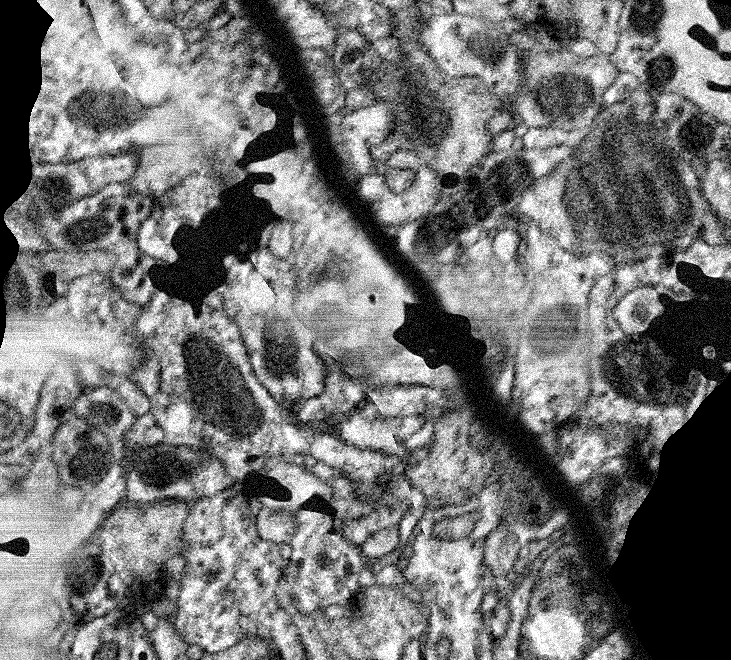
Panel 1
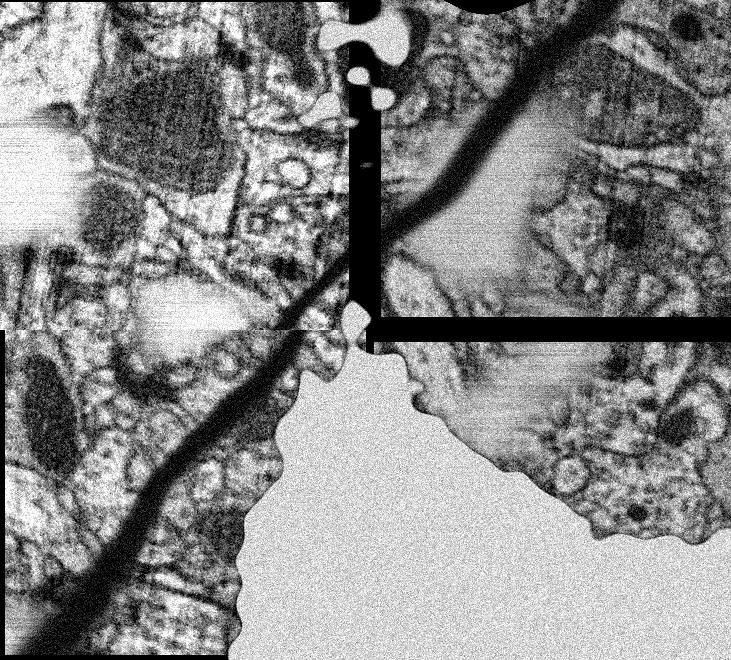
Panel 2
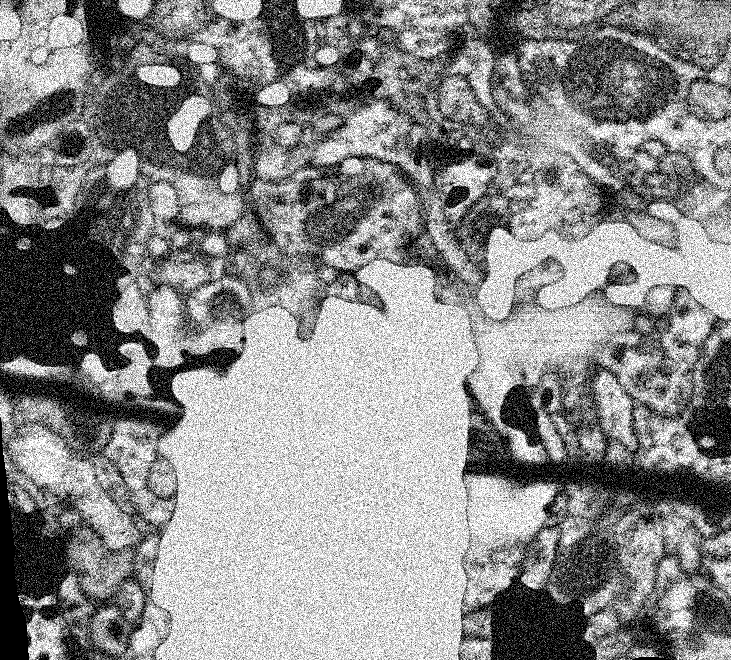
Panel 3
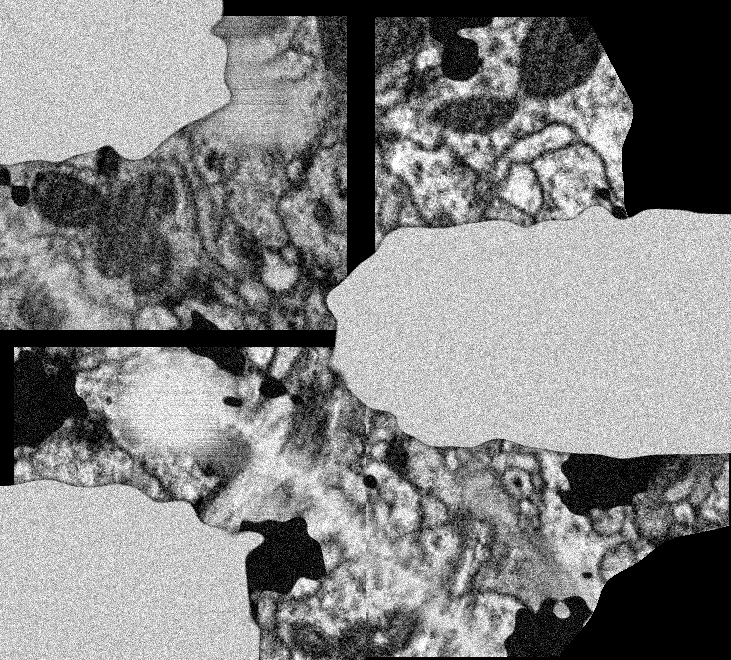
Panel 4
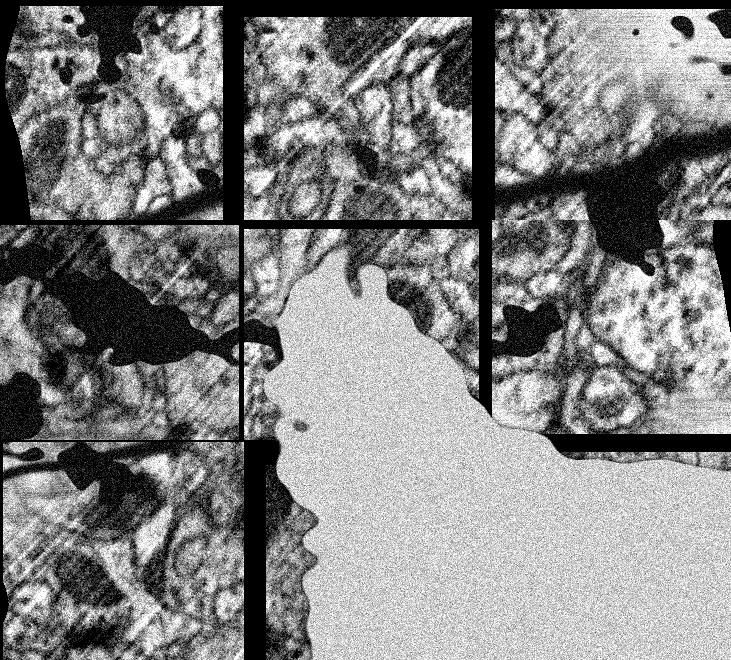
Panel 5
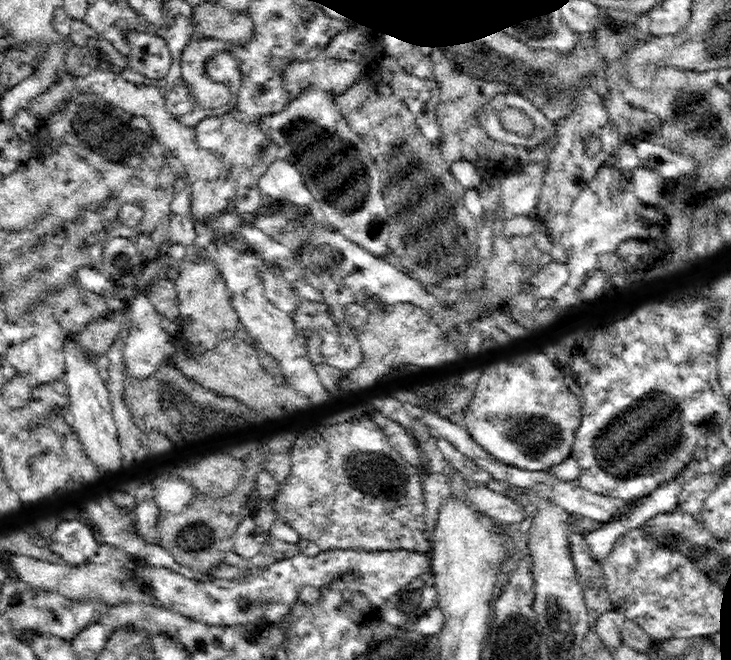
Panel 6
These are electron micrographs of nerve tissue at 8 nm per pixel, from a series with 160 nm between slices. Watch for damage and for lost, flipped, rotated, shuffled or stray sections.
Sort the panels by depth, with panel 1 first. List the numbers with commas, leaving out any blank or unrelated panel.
1, 2, 3, 4, 5, 6

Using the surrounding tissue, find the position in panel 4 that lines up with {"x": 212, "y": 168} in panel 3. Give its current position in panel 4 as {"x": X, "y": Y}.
{"x": 333, "y": 91}

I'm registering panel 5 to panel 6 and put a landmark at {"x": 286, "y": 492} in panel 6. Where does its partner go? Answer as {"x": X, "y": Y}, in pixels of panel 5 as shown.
{"x": 274, "y": 606}

